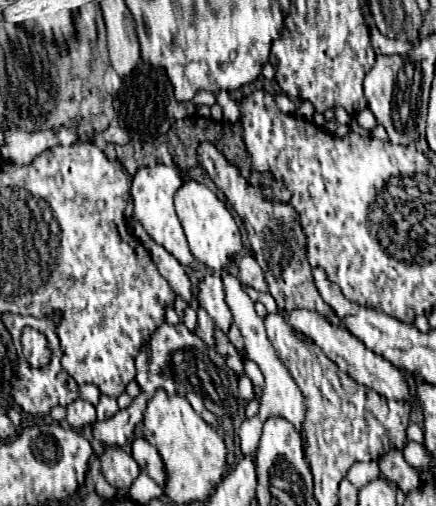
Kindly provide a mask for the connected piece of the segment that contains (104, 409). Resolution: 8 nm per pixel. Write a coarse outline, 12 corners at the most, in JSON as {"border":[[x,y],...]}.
{"border":[[100,397],[96,405],[98,421],[118,413],[116,399]]}

